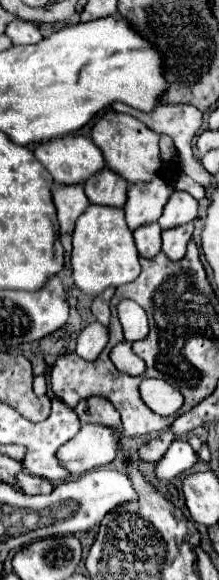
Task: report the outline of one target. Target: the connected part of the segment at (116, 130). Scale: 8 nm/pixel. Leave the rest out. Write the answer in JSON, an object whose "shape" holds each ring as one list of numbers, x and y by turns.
{"shape":[[105,110,103,116,91,128,93,142,101,148,107,166,121,174,127,182,149,182,159,174,159,134,149,130,137,118,129,114,117,114,113,110]]}

